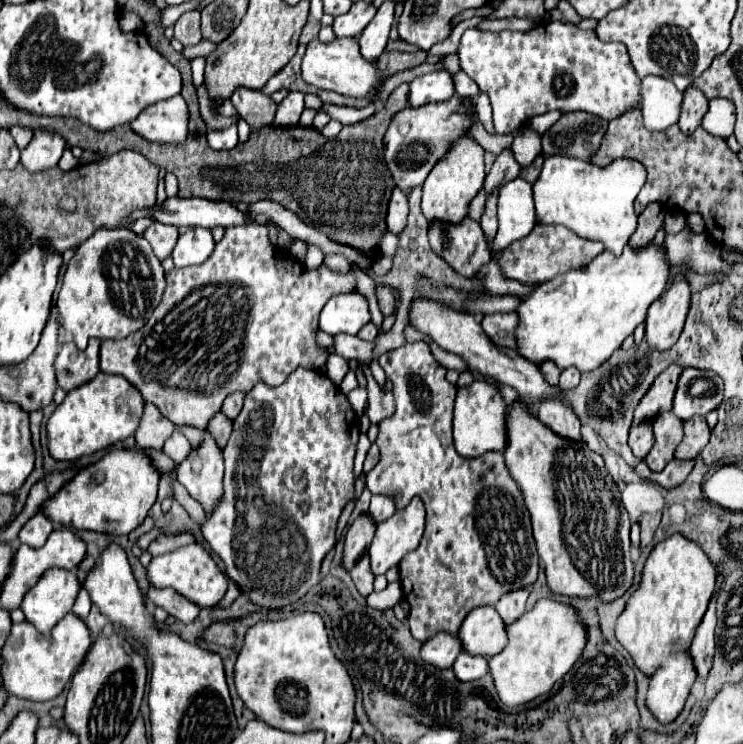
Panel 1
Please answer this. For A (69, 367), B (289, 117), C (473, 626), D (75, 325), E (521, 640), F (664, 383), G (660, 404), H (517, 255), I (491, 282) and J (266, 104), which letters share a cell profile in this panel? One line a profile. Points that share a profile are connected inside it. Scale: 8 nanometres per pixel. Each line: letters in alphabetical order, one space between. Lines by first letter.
A
B
C
D
E
F G
H
I
J

